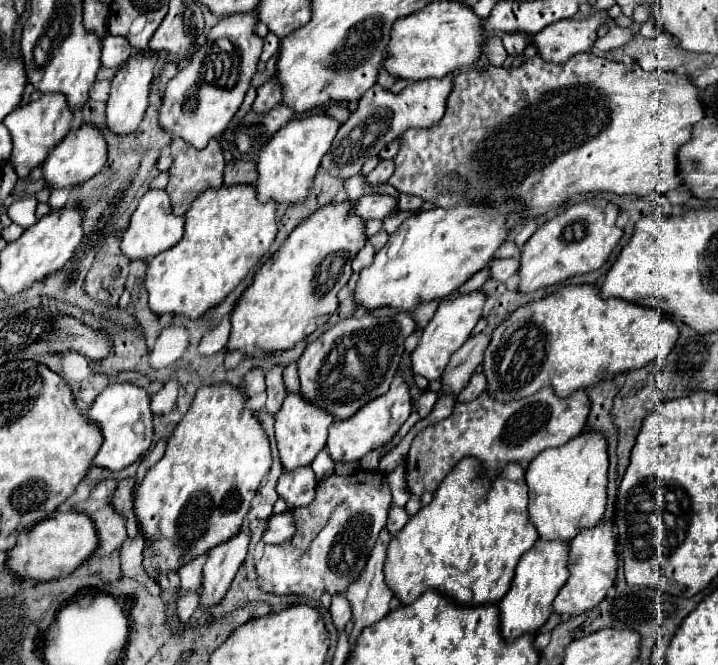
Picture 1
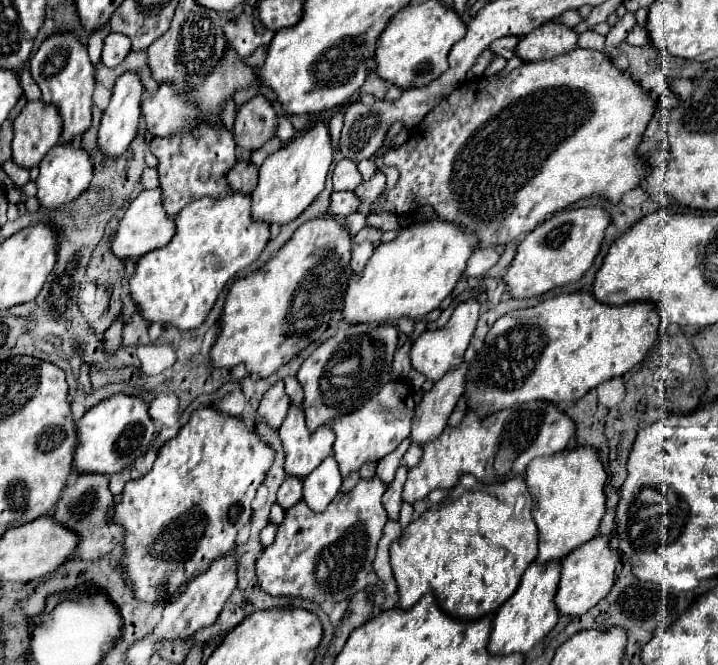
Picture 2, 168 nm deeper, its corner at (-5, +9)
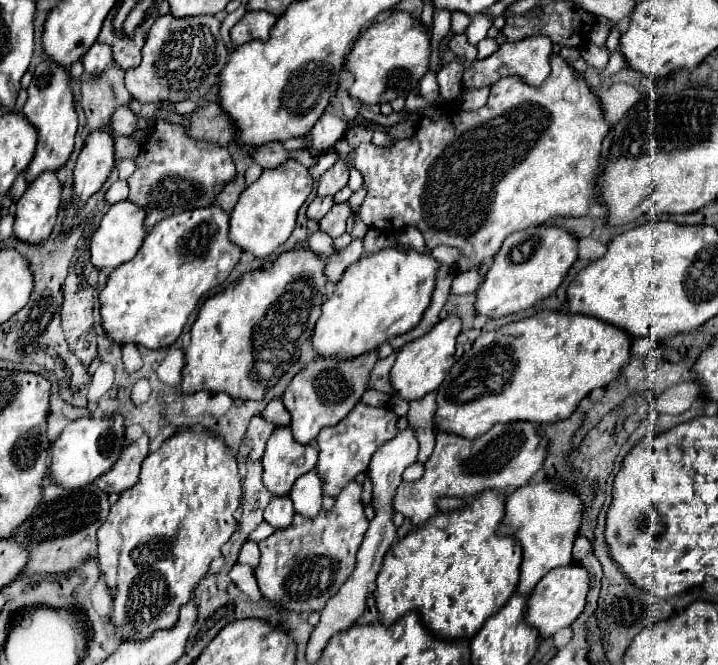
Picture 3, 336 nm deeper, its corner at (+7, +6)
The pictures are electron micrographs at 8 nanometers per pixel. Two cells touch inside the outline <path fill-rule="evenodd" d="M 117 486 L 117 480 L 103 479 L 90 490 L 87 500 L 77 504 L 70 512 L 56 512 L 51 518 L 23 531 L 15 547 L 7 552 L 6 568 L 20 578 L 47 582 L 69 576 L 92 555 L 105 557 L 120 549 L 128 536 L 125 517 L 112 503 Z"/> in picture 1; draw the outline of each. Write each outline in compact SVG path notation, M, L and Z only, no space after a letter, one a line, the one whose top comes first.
M103 479L90 490L87 500L74 507L77 513L87 514L95 523L99 546L94 555L98 557L114 553L128 538L125 517L112 503L117 486L117 480Z
M75 509L70 512L56 512L51 518L19 534L15 547L8 550L4 564L20 578L47 582L72 574L94 555L98 546L97 529L90 516L77 513Z

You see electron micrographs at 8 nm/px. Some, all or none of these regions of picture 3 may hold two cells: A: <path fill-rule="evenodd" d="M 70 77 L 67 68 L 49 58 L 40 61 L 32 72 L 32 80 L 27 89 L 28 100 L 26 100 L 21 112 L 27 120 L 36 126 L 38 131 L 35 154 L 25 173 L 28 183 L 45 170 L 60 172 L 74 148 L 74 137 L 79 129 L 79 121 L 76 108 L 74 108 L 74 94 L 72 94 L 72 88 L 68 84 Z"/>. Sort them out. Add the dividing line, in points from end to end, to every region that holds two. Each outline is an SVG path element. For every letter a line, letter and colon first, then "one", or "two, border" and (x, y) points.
A: one

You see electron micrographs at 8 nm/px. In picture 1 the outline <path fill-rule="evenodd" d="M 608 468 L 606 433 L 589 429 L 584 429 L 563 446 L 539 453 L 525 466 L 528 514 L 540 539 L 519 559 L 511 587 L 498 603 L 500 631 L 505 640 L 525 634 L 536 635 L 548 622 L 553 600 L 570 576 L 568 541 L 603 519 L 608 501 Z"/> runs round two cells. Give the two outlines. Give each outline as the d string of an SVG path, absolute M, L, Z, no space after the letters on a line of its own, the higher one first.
M584 429L563 446L539 453L525 466L528 514L543 541L570 541L584 529L598 525L608 501L609 456L606 433Z
M541 539L534 542L534 546L521 556L511 587L498 603L500 631L505 640L512 640L525 634L536 635L540 628L548 622L552 613L553 600L570 576L569 558L568 541L543 541Z

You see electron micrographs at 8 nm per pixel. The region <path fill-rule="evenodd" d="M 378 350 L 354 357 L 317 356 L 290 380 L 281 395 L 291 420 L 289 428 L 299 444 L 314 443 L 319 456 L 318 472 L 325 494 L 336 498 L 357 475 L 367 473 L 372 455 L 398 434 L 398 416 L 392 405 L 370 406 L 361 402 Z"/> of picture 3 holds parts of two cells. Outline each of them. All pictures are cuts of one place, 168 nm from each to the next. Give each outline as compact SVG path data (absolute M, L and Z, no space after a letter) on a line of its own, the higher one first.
M377 349L345 358L319 355L290 380L281 399L291 417L289 428L299 444L314 443L322 428L338 424L361 402L378 358Z
M357 402L338 424L320 430L314 441L319 453L315 470L319 474L325 494L335 499L344 486L355 481L357 475L367 473L372 455L398 434L398 416L392 408L390 404L378 407Z

